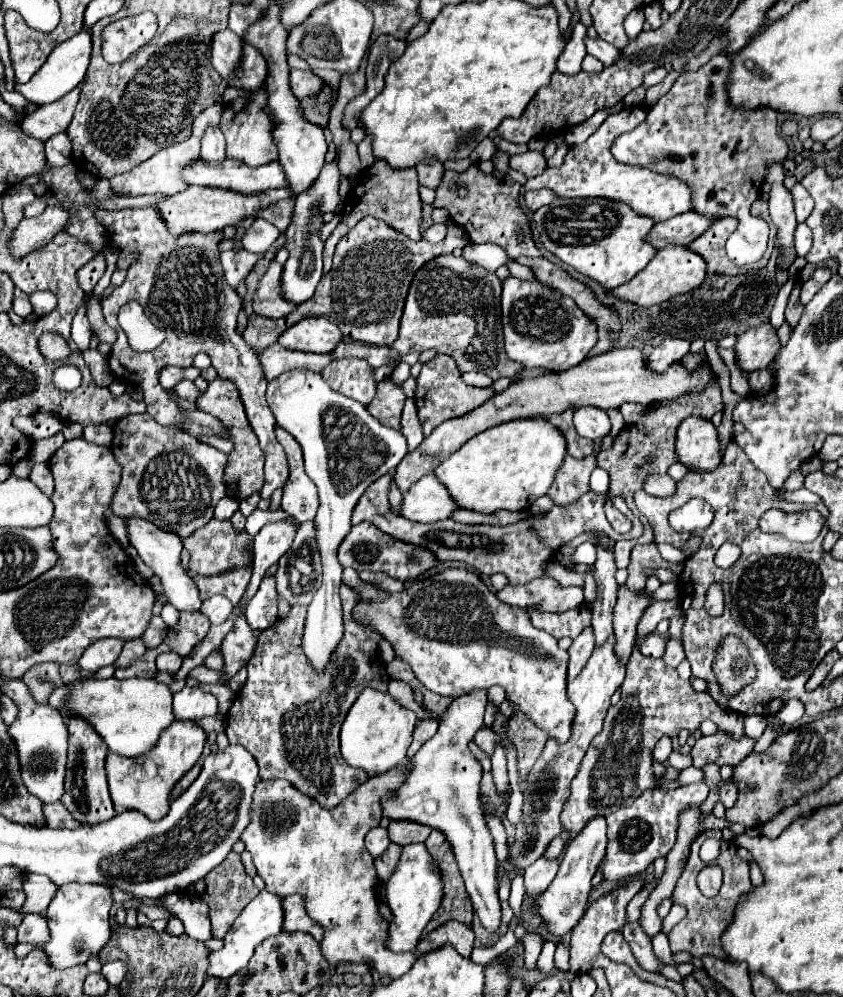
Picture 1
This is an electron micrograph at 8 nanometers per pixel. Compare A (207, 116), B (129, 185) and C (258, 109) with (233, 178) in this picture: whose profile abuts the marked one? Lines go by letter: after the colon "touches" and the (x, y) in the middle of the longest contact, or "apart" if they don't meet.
A: apart
B: touches (184, 170)
C: touches (251, 165)

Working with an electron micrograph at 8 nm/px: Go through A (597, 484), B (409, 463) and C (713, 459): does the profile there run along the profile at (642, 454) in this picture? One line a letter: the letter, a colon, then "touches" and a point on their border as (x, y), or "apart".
A: touches (608, 475)
B: touches (664, 400)
C: touches (675, 438)

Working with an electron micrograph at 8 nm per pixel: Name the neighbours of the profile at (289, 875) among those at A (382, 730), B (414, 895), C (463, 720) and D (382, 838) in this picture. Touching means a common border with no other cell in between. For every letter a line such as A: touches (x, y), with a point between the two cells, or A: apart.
A: touches (390, 769)
B: touches (390, 948)
C: touches (398, 789)
D: touches (364, 841)

